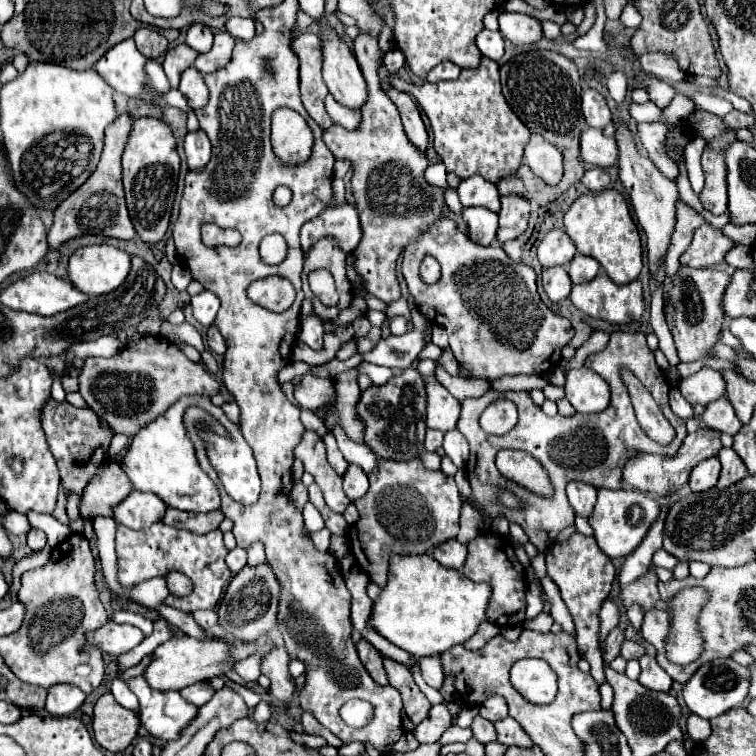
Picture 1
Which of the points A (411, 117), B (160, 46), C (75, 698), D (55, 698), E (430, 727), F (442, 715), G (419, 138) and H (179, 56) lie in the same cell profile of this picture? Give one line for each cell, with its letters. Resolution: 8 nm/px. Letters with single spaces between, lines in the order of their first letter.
A G
B
C D
E F
H

